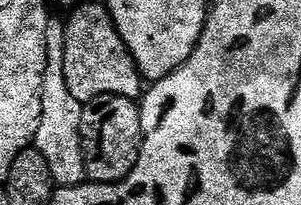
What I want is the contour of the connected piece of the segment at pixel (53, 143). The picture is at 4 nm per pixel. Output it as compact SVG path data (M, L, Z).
M49 16L46 27L46 71L42 83L42 119L33 144L45 157L53 182L60 187L76 187L87 180L81 145L82 107L83 104L71 96L70 89L66 88L64 19Z

